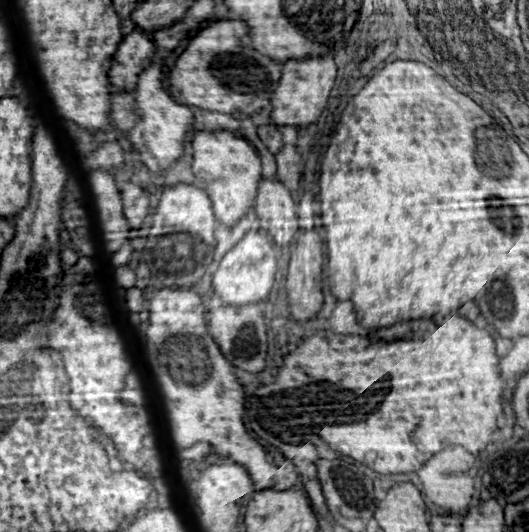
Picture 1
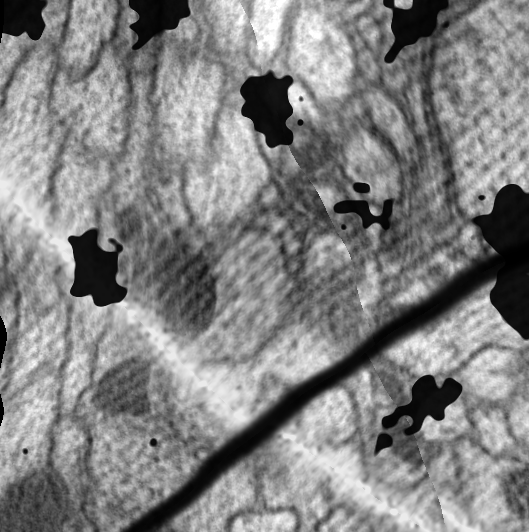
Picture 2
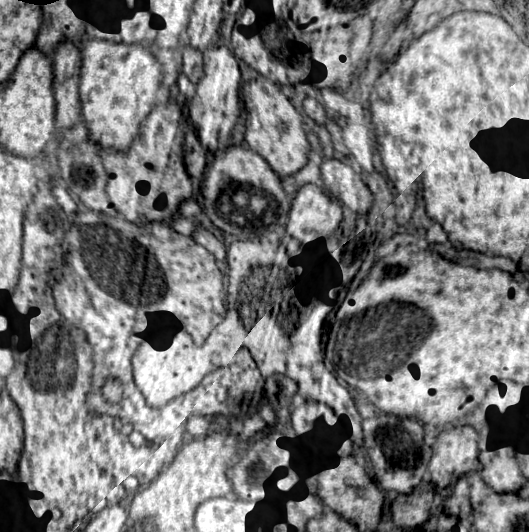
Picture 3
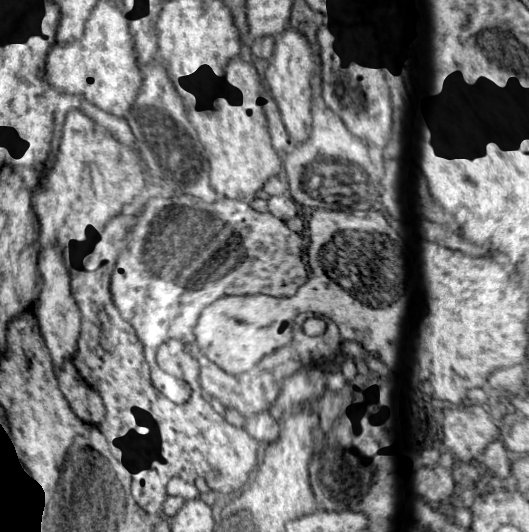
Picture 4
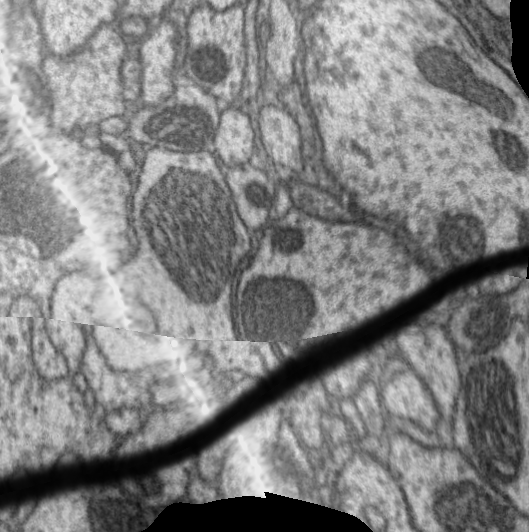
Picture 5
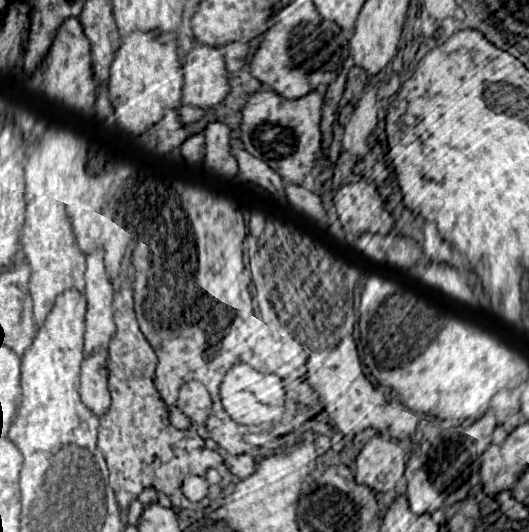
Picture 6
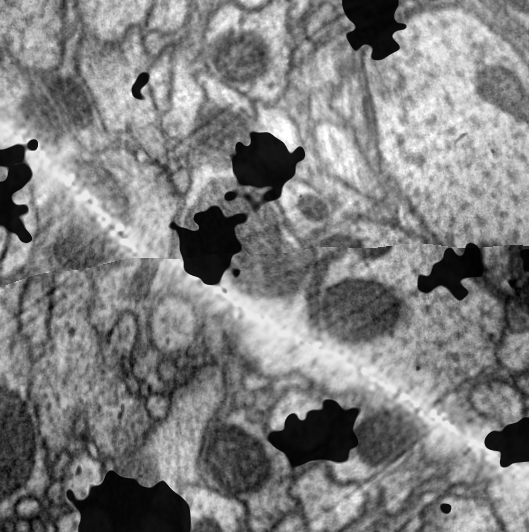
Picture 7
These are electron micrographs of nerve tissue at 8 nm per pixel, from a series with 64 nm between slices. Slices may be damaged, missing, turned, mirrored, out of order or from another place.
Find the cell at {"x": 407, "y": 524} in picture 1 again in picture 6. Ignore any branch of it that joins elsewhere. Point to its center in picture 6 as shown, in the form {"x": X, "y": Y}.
{"x": 503, "y": 464}

